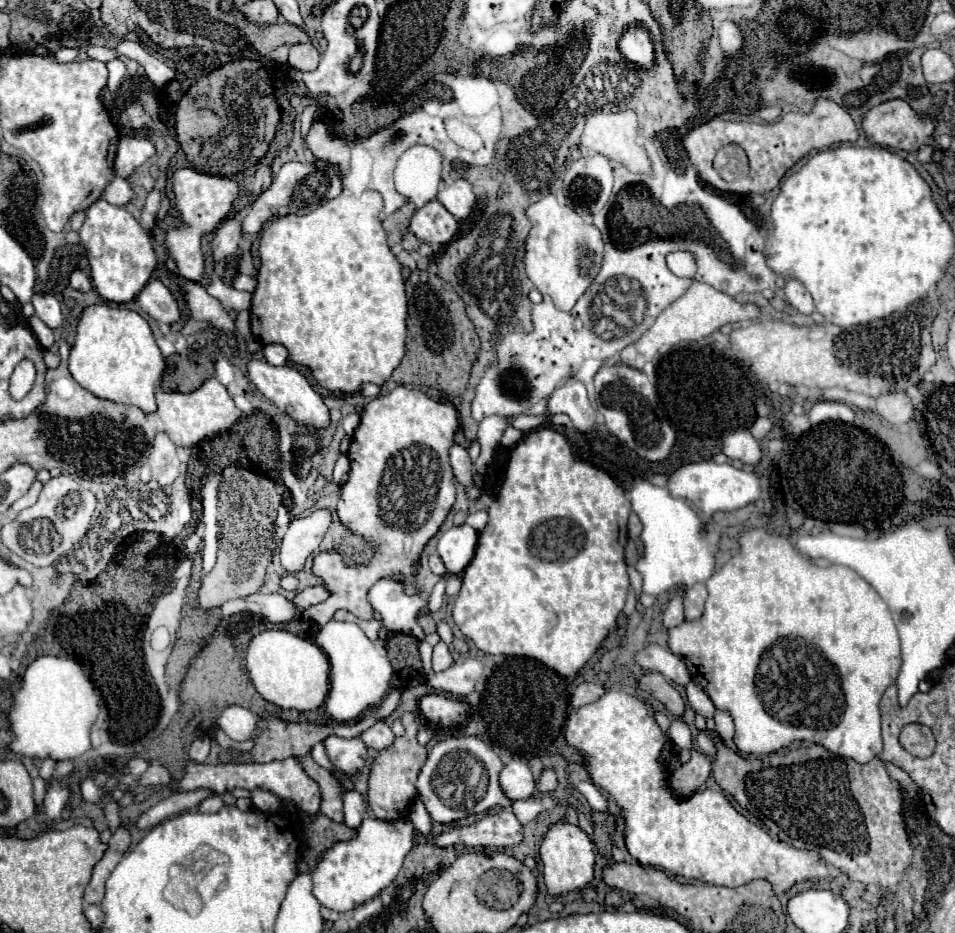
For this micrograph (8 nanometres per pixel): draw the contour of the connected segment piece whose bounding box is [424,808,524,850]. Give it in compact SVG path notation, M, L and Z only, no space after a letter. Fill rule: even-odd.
M502 810L492 812L472 826L460 826L460 828L448 828L446 832L438 836L428 836L424 842L428 846L436 848L448 848L448 846L472 846L476 850L504 850L510 846L516 846L524 840L522 824L514 816L514 812Z

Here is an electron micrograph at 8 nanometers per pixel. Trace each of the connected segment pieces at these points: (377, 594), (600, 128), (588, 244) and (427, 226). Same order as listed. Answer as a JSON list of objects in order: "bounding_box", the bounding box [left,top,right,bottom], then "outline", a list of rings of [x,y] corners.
[{"bounding_box":[368,578,426,638],"outline":[[[382,578],[376,586],[372,586],[368,598],[390,632],[422,638],[422,630],[416,624],[416,616],[426,606],[426,600],[422,600],[420,594],[408,596],[404,594],[400,582],[392,578]]]},{"bounding_box":[582,110,650,172],"outline":[[[595,110],[586,117],[584,131],[582,132],[582,146],[590,148],[590,150],[596,150],[610,160],[620,160],[632,172],[648,172],[650,170],[650,160],[646,156],[646,150],[638,148],[636,132],[638,132],[638,122],[636,122],[636,114],[632,110],[606,113]]]},{"bounding_box":[524,194,604,312],"outline":[[[548,194],[546,198],[528,206],[526,216],[532,222],[524,244],[526,276],[542,294],[550,296],[560,310],[568,312],[600,272],[604,260],[602,234],[594,224],[584,222],[580,214],[572,212],[572,208],[560,204],[554,194]]]},{"bounding_box":[410,198,456,252],"outline":[[[436,198],[418,208],[410,220],[410,232],[429,244],[434,252],[438,251],[438,246],[448,244],[456,230],[456,218]]]}]

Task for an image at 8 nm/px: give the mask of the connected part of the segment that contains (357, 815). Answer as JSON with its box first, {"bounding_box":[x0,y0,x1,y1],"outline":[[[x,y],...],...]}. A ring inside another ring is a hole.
{"bounding_box":[344,790,364,828],"outline":[[[356,790],[344,792],[344,814],[346,814],[346,826],[358,828],[364,818],[364,798]]]}

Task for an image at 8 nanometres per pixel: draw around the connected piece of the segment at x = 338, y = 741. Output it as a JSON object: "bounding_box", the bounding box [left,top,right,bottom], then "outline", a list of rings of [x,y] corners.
{"bounding_box":[324,734,366,774],"outline":[[[330,734],[324,740],[324,746],[330,762],[344,774],[358,772],[366,760],[366,746],[360,742],[360,738],[346,740],[336,734]]]}

